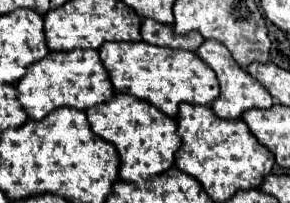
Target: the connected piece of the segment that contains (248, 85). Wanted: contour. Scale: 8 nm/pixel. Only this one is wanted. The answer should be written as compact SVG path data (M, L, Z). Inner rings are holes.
M215 39L205 41L205 43L199 47L197 53L199 53L199 57L215 71L215 75L217 75L217 79L219 79L219 85L221 85L221 95L219 95L217 101L213 101L213 105L211 105L211 109L217 113L217 117L221 117L221 119L237 119L237 117L241 117L247 109L253 109L253 107L257 107L257 109L267 109L267 107L273 105L273 97L269 95L269 91L267 91L261 83L257 83L247 71L243 71L243 69L235 63L235 59L231 57L229 49L227 49L221 41L215 41Z

